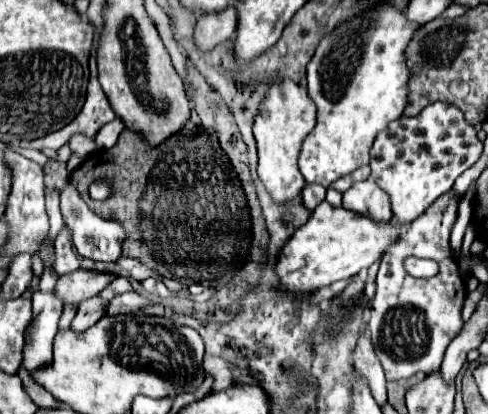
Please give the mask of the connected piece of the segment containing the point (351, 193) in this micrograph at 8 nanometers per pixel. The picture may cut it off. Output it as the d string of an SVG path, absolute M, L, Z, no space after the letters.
M373 180L355 182L347 192L343 192L343 206L371 216L373 220L391 220L393 216L389 196Z

